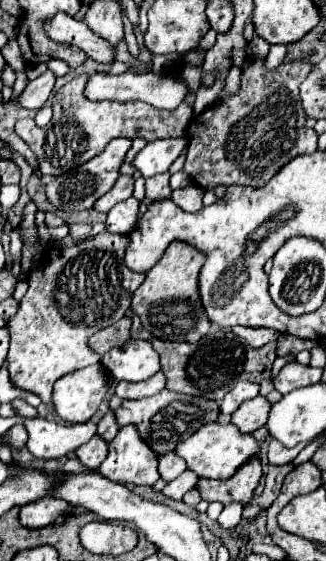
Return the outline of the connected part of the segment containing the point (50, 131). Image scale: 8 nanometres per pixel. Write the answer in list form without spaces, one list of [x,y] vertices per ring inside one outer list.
[[[78,74],[68,84],[64,84],[60,90],[56,90],[54,100],[52,100],[54,116],[48,122],[48,126],[40,128],[32,120],[16,122],[16,134],[38,156],[42,174],[60,176],[66,170],[86,164],[88,160],[98,156],[106,148],[106,144],[116,136],[126,136],[126,138],[142,136],[146,140],[184,136],[186,126],[194,116],[194,110],[186,100],[174,110],[158,110],[144,102],[120,104],[120,102],[106,102],[106,100],[102,100],[102,102],[88,100],[84,96],[88,80],[90,80],[88,74]]]

